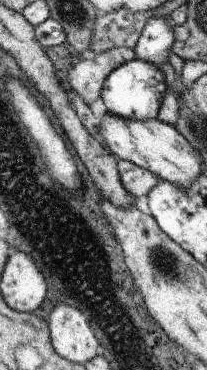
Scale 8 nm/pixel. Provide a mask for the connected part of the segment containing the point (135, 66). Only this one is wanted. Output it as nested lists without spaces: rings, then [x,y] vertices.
[[[134,58],[129,63],[123,63],[121,67],[117,67],[107,77],[100,97],[107,106],[108,113],[123,119],[145,120],[157,118],[166,91],[164,73],[157,67],[153,67],[151,63]]]

